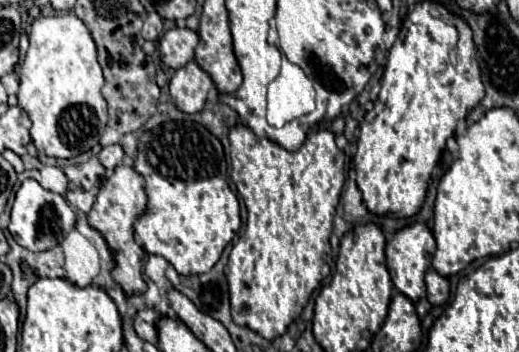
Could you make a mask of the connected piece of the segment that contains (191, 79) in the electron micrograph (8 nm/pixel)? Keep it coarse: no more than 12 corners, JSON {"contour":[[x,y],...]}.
{"contour":[[196,61],[170,79],[184,113],[200,111],[214,81]]}

